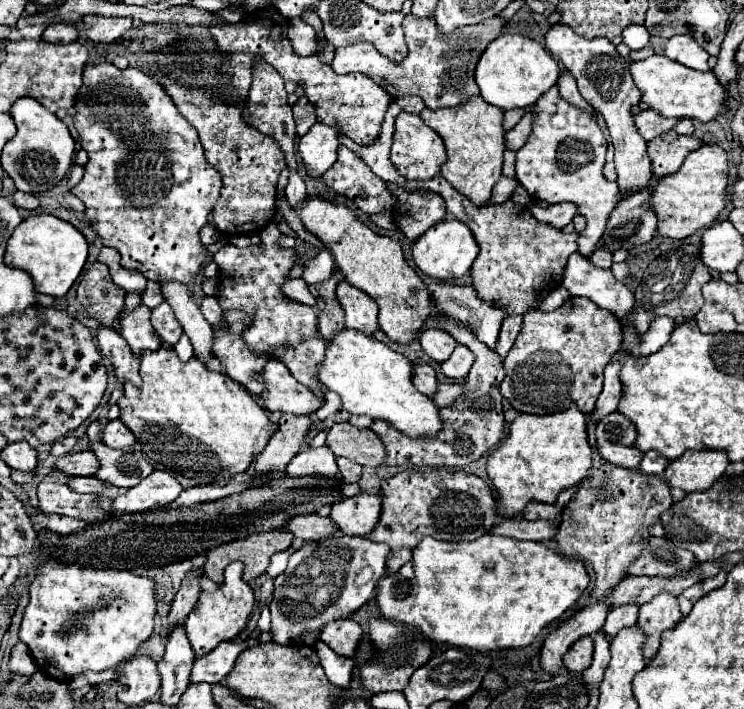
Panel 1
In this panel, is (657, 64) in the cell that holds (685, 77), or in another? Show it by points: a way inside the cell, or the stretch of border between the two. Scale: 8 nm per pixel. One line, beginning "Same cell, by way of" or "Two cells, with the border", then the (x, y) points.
Same cell, by way of (669, 72)

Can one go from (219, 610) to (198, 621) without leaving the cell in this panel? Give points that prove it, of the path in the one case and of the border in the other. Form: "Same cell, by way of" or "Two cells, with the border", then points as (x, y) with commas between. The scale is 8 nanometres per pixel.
Same cell, by way of (207, 615)

